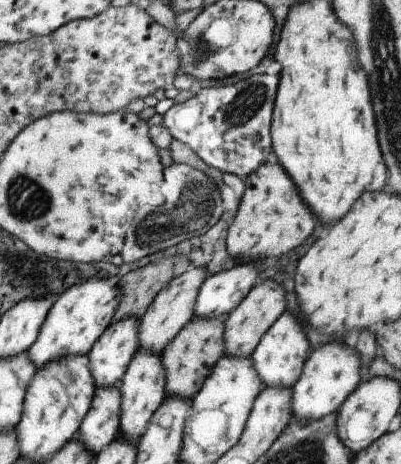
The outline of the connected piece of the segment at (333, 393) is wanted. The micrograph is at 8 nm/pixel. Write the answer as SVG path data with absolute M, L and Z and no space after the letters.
M345 340L326 342L311 350L305 359L301 374L291 387L291 415L299 420L317 420L336 412L339 405L359 384L360 365L363 363L359 353L347 346Z

